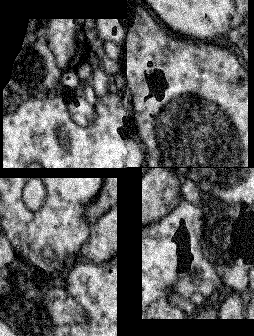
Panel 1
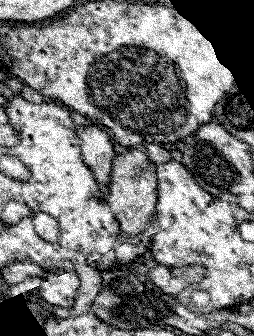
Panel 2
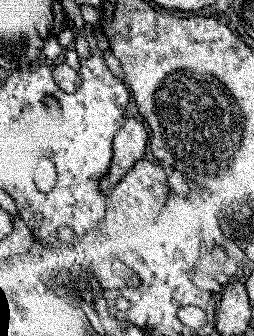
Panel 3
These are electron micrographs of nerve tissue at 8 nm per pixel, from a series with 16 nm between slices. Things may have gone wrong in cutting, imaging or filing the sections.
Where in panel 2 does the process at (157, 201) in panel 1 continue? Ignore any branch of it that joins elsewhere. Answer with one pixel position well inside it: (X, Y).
(133, 187)

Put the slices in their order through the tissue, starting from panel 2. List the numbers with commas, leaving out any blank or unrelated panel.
2, 3, 1

